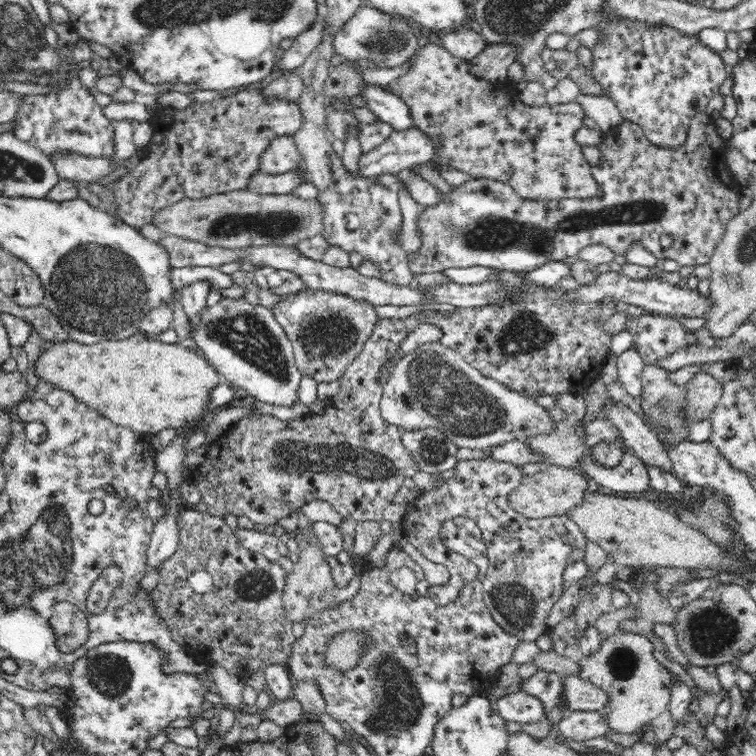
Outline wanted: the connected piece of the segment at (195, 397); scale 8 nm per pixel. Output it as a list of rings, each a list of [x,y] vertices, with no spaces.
[[[143,333],[133,334],[130,338],[120,341],[102,341],[96,344],[90,344],[90,346],[86,346],[86,344],[82,343],[78,344],[78,342],[70,338],[67,341],[55,341],[52,343],[50,348],[46,348],[41,351],[38,360],[36,360],[35,370],[36,376],[39,379],[42,378],[44,382],[52,384],[56,388],[68,390],[76,400],[84,402],[86,406],[92,406],[92,410],[96,410],[96,412],[104,414],[104,416],[114,424],[130,428],[139,433],[149,433],[150,435],[158,434],[161,430],[164,430],[164,428],[175,428],[176,430],[180,430],[182,427],[191,425],[196,419],[198,419],[198,416],[200,416],[206,408],[211,390],[216,385],[220,384],[220,382],[224,382],[222,380],[222,376],[217,372],[217,370],[200,354],[197,355],[194,351],[188,349],[188,347],[184,347],[178,343],[166,344],[159,339],[157,340],[156,338]]]

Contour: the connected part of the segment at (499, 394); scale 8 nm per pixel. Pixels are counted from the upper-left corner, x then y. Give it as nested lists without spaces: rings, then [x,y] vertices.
[[[428,342],[416,348],[415,353],[400,358],[383,386],[380,401],[382,418],[401,430],[415,431],[425,428],[441,430],[454,444],[472,450],[489,449],[510,441],[526,441],[537,434],[544,434],[555,429],[546,409],[526,396],[508,388],[497,380],[488,378],[455,350],[436,342]]]

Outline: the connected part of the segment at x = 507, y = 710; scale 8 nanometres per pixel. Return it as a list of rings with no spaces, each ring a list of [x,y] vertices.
[[[523,691],[504,696],[498,700],[499,715],[504,721],[527,724],[538,722],[543,715],[543,705],[538,698]]]

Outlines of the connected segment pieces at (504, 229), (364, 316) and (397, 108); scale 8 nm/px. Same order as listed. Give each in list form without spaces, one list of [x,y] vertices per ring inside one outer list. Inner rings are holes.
[[[705,112],[697,114],[692,118],[692,122],[690,122],[686,142],[677,148],[660,148],[652,144],[646,138],[644,131],[636,123],[623,120],[613,129],[605,128],[602,142],[597,144],[597,147],[600,154],[603,155],[603,159],[598,166],[592,166],[594,181],[596,181],[596,184],[598,184],[601,191],[600,194],[594,198],[563,199],[561,202],[556,200],[530,201],[522,199],[508,184],[488,178],[473,179],[458,186],[458,188],[454,188],[451,193],[445,195],[442,203],[437,203],[421,212],[418,225],[421,232],[422,247],[414,254],[408,255],[408,266],[410,267],[412,274],[440,272],[441,270],[446,270],[446,268],[470,268],[472,266],[488,266],[490,268],[498,268],[500,271],[529,273],[530,271],[536,270],[539,266],[548,264],[548,262],[565,261],[570,257],[578,256],[580,251],[592,244],[604,244],[605,246],[608,246],[615,255],[625,256],[632,244],[638,243],[660,261],[670,259],[676,261],[680,266],[700,266],[700,264],[709,263],[712,256],[715,254],[719,243],[723,240],[724,232],[729,221],[742,214],[740,213],[741,187],[730,175],[730,171],[726,166],[726,151],[729,150],[729,148],[726,146],[725,140],[722,139],[716,131],[715,119]],[[661,234],[668,234],[668,236],[671,236],[672,239],[674,239],[673,246],[669,250],[664,250],[664,248],[661,247]]]
[[[307,288],[285,295],[271,308],[274,319],[284,328],[288,340],[294,347],[295,365],[302,376],[309,376],[316,382],[334,382],[342,378],[347,366],[356,360],[365,342],[372,336],[377,316],[374,305],[360,299],[351,299],[344,294]]]
[[[368,84],[362,94],[358,94],[380,121],[389,124],[393,130],[408,130],[414,127],[410,107],[392,91],[379,85]]]

